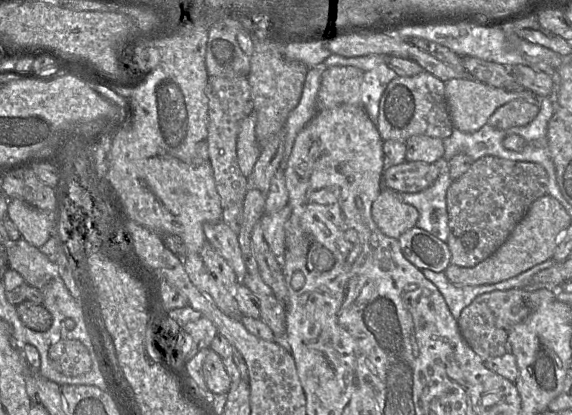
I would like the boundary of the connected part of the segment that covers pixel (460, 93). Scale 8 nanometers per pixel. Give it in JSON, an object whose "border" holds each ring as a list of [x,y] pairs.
{"border":[[[474,77],[450,79],[444,85],[445,99],[452,125],[465,133],[479,130],[488,122],[497,108],[512,100],[525,100],[538,105],[538,97],[528,89],[505,90],[489,86]]]}

